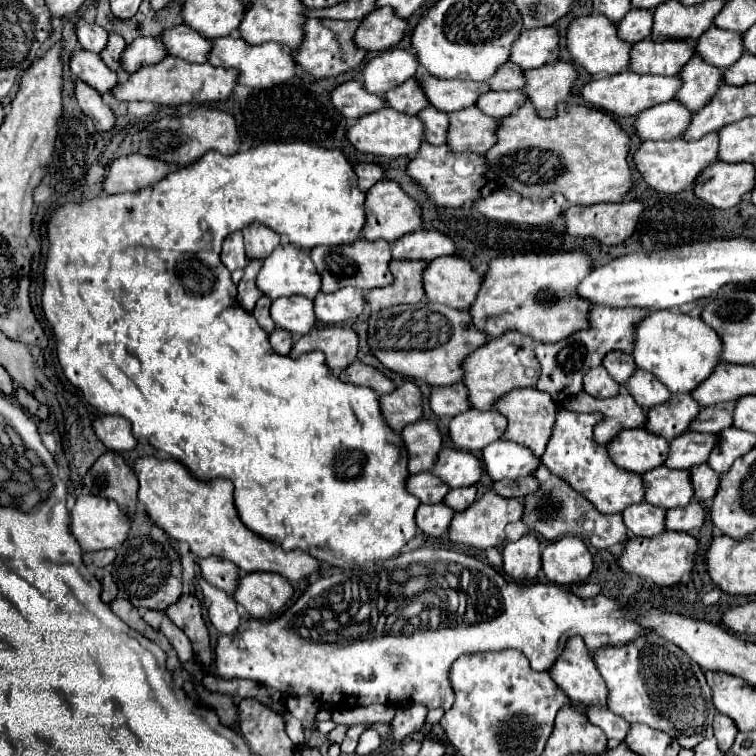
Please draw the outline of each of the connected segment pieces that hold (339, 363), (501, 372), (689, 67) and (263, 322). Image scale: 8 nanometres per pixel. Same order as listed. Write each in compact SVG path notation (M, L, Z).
M319 327L303 335L301 339L297 339L293 343L289 357L297 359L307 351L323 351L329 369L341 371L355 361L357 349L359 349L359 343L357 343L357 333L353 329Z
M507 331L495 339L489 339L481 349L475 349L469 353L469 357L463 359L463 385L467 387L469 403L473 409L489 411L493 407L493 401L501 397L503 393L511 389L523 389L523 387L535 387L537 383L537 359L533 357L533 339L525 337L517 331Z
M697 55L691 57L679 73L683 85L675 99L689 111L701 109L701 105L705 105L705 101L709 101L709 97L713 97L713 93L721 87L721 75L723 73L717 67L703 63Z
M263 295L263 297L257 301L255 309L253 309L253 317L257 319L257 323L261 325L261 329L263 329L267 335L271 335L271 333L275 331L273 319L269 317L269 305L271 305L269 297L265 297L265 295Z

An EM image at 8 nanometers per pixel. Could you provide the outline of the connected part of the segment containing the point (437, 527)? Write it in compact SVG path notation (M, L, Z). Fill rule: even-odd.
M439 503L439 505L419 505L417 513L415 513L415 521L417 527L429 535L429 537L441 537L447 529L449 529L449 521L453 519L453 509L449 509L447 505Z

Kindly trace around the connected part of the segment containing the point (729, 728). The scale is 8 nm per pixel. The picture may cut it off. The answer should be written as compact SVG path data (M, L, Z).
M717 713L715 721L713 721L713 729L715 729L715 739L719 743L719 749L725 753L733 745L733 741L735 741L737 725L733 723L731 717L725 717L725 715Z

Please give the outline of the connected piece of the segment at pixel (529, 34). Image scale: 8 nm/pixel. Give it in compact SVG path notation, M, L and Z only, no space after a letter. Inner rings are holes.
M539 27L521 33L511 47L509 61L517 67L533 69L545 63L557 61L559 55L559 33L555 27Z

